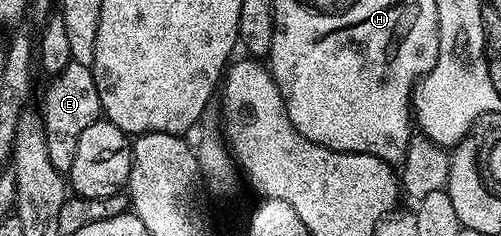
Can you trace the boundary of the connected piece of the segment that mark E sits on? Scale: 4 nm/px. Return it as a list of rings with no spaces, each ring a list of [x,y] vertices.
[[[70,62],[61,74],[52,79],[41,98],[39,115],[45,126],[47,150],[50,152],[51,164],[61,175],[68,175],[71,163],[75,160],[75,147],[79,145],[79,136],[83,136],[87,124],[102,117],[99,88],[95,88],[93,71],[90,67]]]

